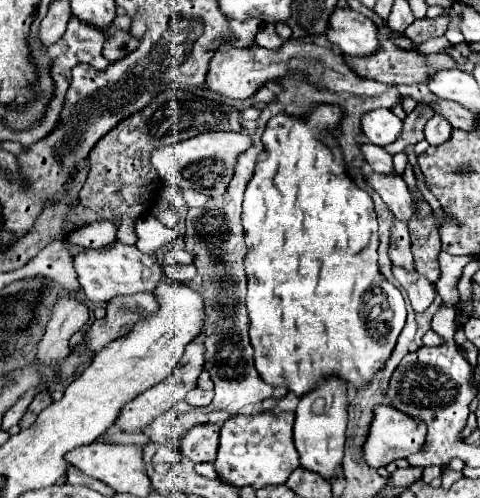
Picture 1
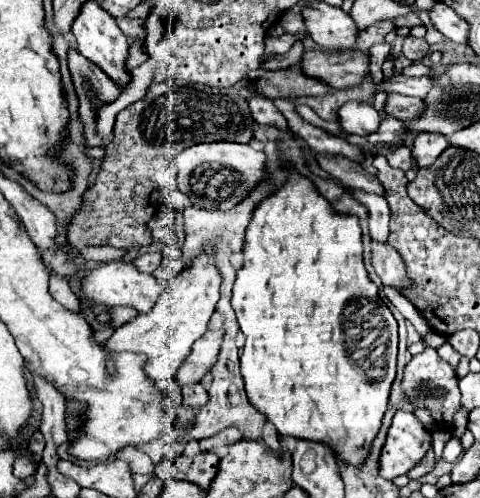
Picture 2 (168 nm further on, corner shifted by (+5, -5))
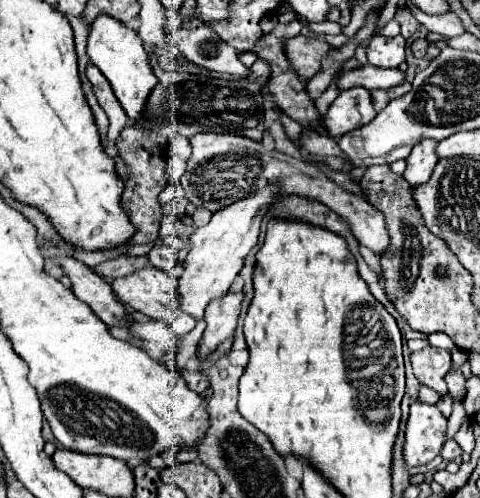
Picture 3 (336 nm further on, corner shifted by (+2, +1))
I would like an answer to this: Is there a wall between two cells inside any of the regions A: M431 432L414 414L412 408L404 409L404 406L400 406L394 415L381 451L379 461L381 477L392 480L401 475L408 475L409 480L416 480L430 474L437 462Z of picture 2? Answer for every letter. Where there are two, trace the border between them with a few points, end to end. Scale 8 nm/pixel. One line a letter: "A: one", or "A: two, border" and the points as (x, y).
A: two, border (433, 447), (425, 453), (407, 474)

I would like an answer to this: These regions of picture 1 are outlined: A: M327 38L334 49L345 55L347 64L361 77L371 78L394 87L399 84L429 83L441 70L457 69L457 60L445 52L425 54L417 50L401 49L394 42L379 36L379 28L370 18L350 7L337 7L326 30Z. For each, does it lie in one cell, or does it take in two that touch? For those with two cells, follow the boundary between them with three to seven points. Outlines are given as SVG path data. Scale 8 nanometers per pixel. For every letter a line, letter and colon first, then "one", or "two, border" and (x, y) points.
A: two, border (383, 38), (377, 49), (369, 56), (345, 56)

